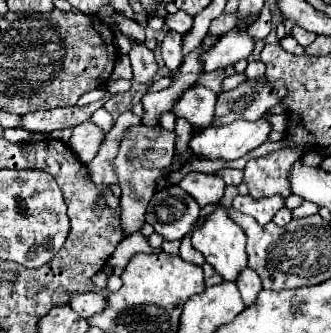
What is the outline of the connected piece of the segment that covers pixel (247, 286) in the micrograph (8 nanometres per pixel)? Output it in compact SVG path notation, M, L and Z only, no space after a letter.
M245 268L237 280L237 286L245 308L253 306L257 302L257 294L261 292L261 278L257 276L257 272L253 272L251 268Z

